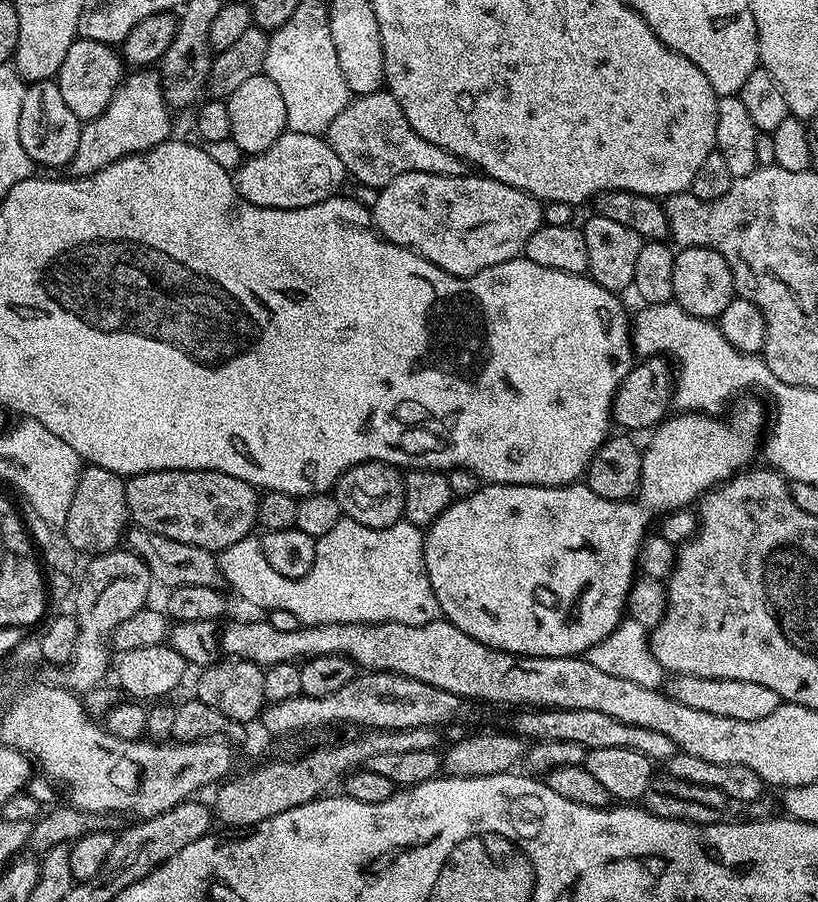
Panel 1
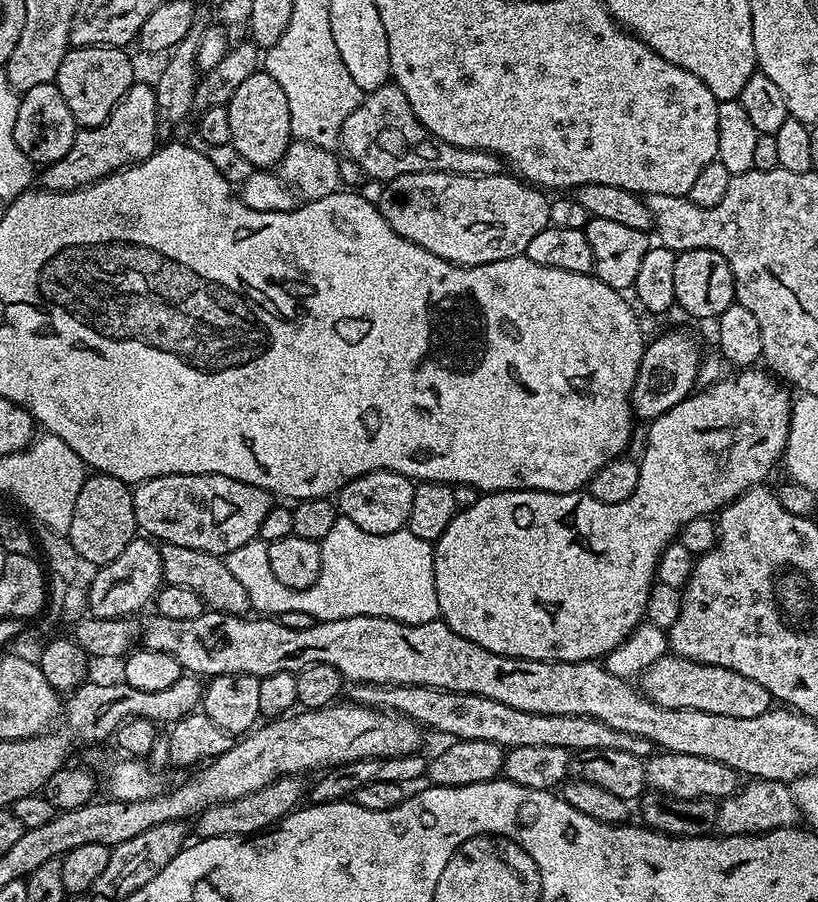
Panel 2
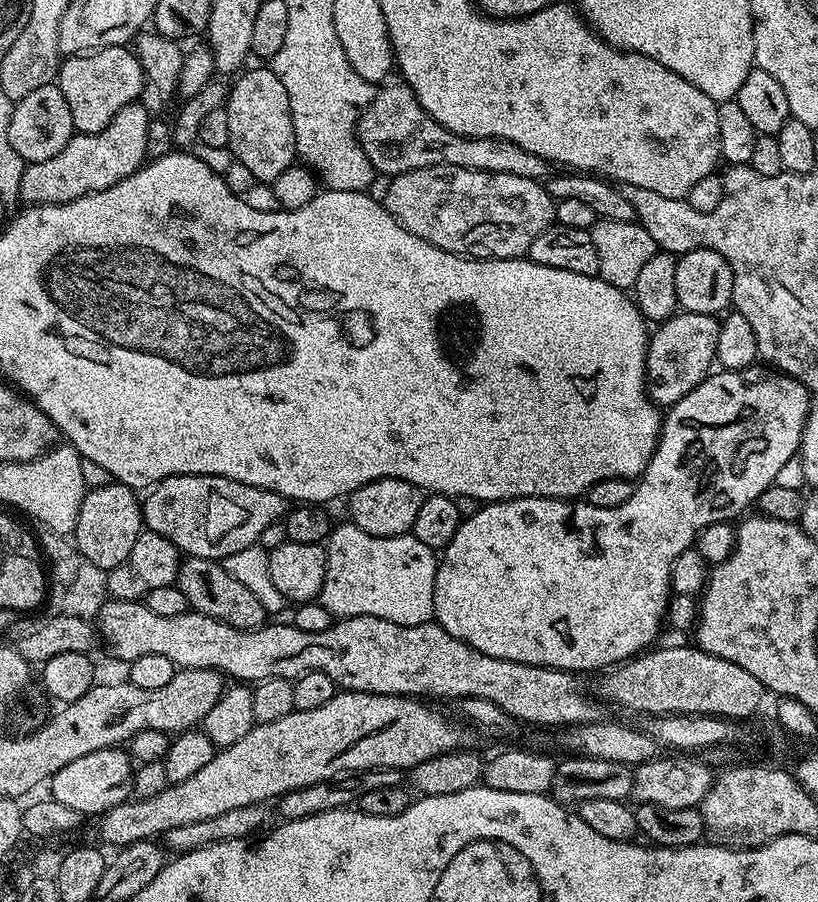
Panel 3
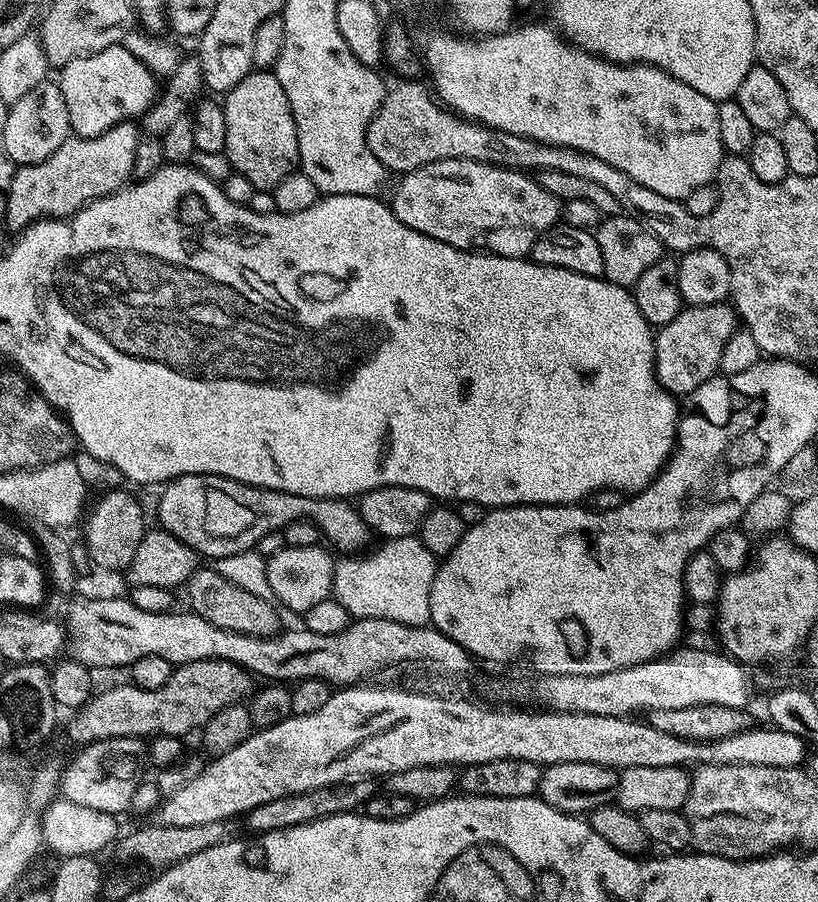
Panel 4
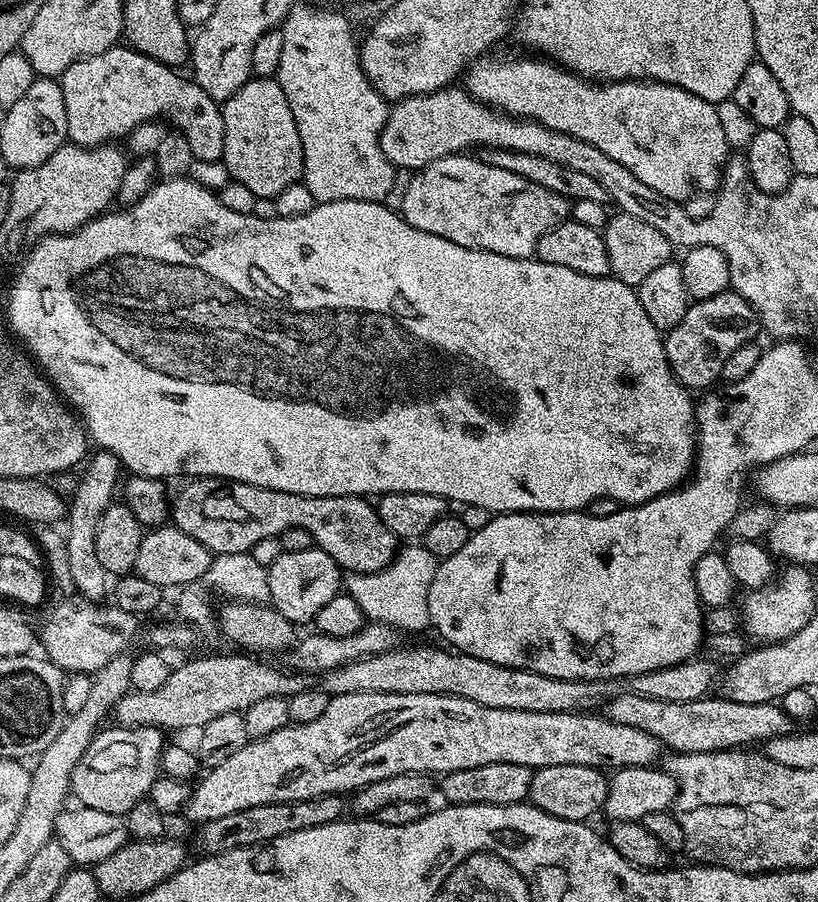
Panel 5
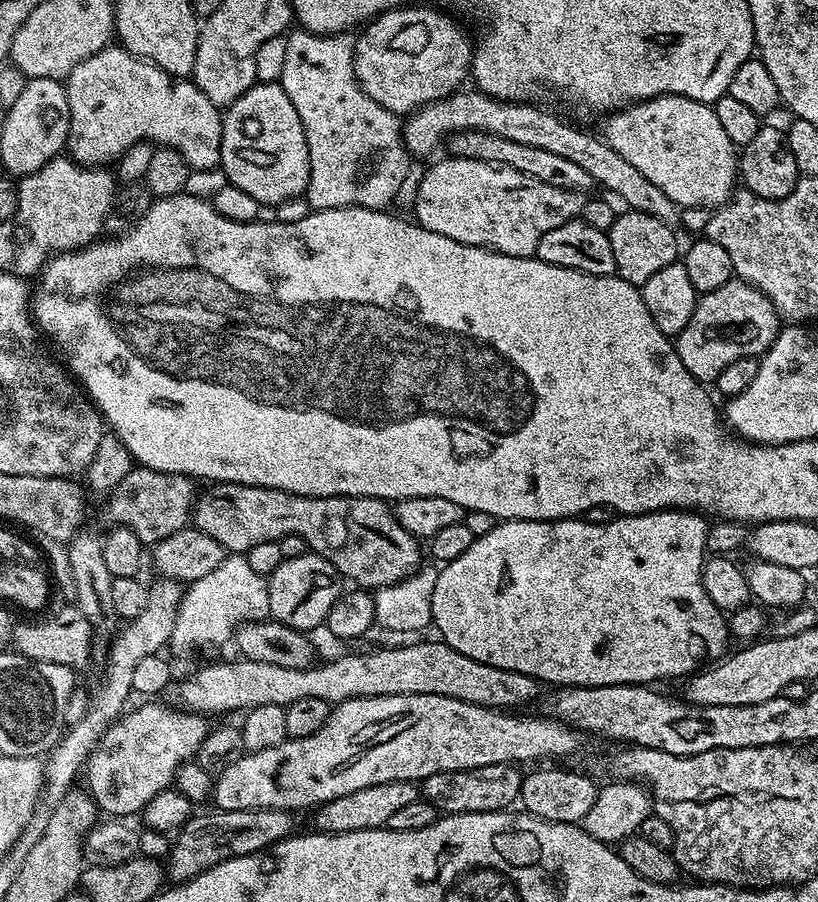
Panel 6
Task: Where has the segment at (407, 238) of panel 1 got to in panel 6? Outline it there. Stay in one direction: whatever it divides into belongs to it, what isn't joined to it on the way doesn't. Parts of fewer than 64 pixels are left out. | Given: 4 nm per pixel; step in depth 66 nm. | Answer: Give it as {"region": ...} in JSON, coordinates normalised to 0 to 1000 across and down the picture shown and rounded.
{"region":[[[564,173],[546,176],[535,178],[515,197],[513,205],[509,208],[506,244],[521,255],[531,255],[531,259],[555,264],[555,268],[565,268],[581,275],[597,275],[620,284],[654,285],[658,268],[663,268],[663,259],[687,251],[687,246],[705,243],[713,236],[716,221],[713,213],[682,211],[682,206],[667,206],[667,202],[648,197],[648,193],[638,193],[627,186],[612,186],[609,182],[595,182],[593,177],[576,177]]]}

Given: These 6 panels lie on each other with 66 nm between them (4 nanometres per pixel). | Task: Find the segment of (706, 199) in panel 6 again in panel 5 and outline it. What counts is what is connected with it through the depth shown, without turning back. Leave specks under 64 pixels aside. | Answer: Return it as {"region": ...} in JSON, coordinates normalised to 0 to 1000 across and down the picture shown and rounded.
{"region":[[[600,62],[581,68],[566,85],[566,96],[582,111],[619,124],[622,129],[656,133],[672,144],[682,144],[687,149],[697,149],[702,153],[711,153],[711,157],[731,162],[736,171],[751,175],[751,180],[759,184],[765,184],[765,188],[770,188],[780,202],[790,202],[795,211],[804,211],[804,215],[820,222],[835,224],[851,213],[874,214],[879,210],[892,165],[888,149],[883,149],[883,140],[878,135],[875,116],[853,109],[853,104],[844,104],[829,95],[781,86],[725,91],[696,80],[670,64],[620,67],[616,62]]]}

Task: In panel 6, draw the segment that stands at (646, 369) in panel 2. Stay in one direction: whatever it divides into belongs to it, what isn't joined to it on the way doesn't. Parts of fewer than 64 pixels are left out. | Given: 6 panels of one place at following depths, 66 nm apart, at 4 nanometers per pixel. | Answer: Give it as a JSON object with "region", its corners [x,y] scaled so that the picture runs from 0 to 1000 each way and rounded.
{"region":[[[896,308],[888,317],[878,317],[878,322],[862,324],[852,331],[839,366],[825,374],[826,392],[846,418],[866,428],[888,406],[892,406],[892,401],[902,401],[908,395],[933,395],[955,363],[955,351],[943,335],[919,315]]]}

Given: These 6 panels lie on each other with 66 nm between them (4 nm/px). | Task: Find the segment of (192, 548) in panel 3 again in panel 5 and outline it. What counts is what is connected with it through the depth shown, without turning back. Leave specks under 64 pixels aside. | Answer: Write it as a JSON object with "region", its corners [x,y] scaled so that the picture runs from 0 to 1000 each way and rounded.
{"region":[[[235,530],[220,547],[214,547],[208,559],[208,576],[222,592],[232,592],[232,596],[247,601],[260,614],[291,614],[307,612],[308,606],[320,596],[342,594],[345,588],[355,588],[355,583],[369,583],[369,588],[379,588],[383,604],[392,608],[422,635],[465,634],[483,619],[487,611],[487,595],[472,588],[472,579],[460,569],[458,562],[443,550],[375,550],[374,548],[355,548],[345,543],[330,543],[325,539],[297,537],[290,532],[270,532],[268,530]]]}

